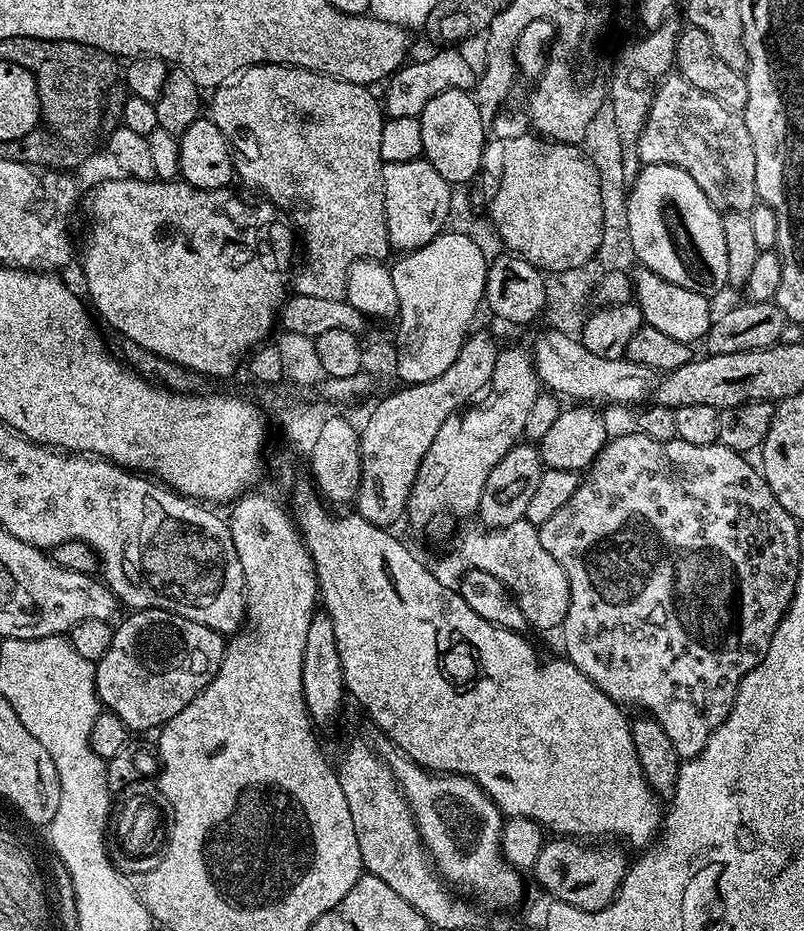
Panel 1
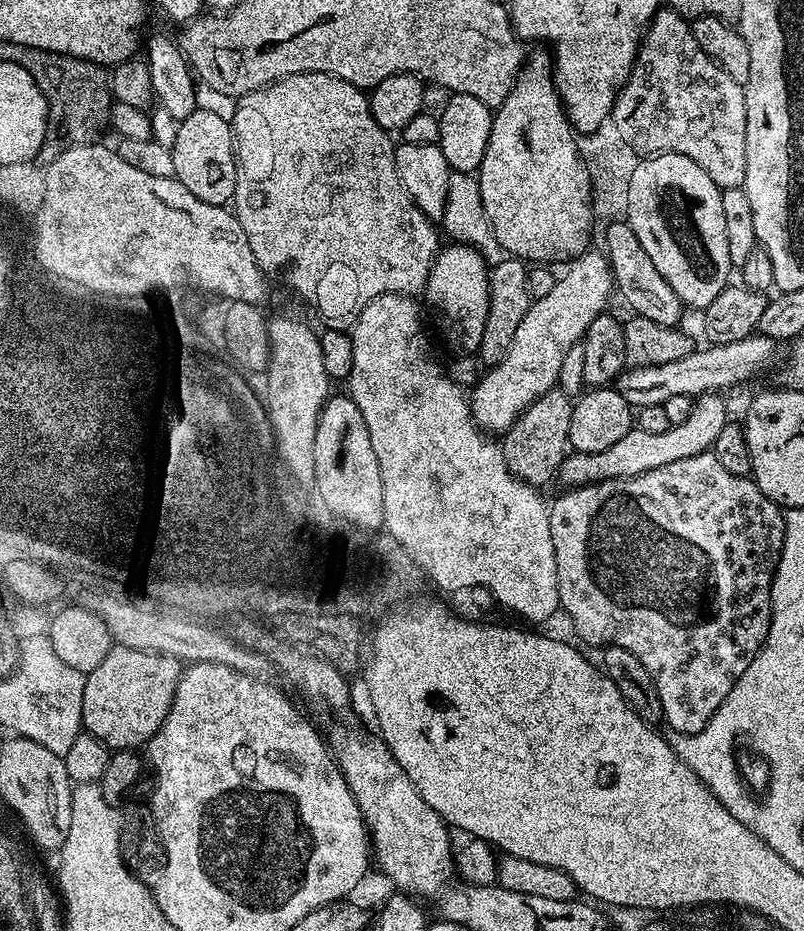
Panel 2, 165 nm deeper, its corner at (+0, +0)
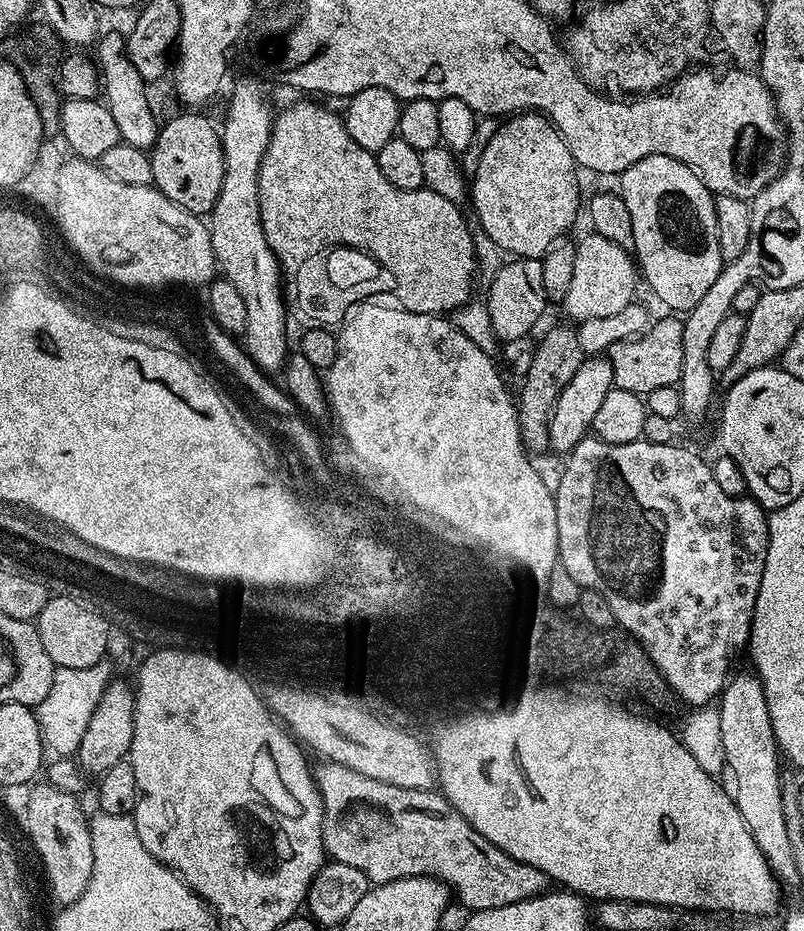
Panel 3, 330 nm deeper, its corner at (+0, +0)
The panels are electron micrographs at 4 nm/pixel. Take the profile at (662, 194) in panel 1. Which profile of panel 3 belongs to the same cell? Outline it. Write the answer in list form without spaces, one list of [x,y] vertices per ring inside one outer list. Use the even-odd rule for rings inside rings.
[[[647,156],[625,172],[619,173],[618,192],[624,197],[626,210],[630,210],[630,222],[634,226],[632,248],[639,275],[662,303],[676,314],[686,314],[698,306],[702,294],[710,290],[714,278],[718,278],[725,262],[722,250],[718,250],[718,222],[714,214],[714,193],[705,186],[702,178],[682,162],[665,156]]]

